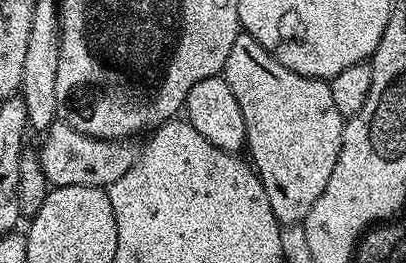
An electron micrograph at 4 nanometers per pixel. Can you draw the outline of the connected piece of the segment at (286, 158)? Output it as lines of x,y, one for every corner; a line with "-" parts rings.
244,33
238,34
231,53
227,53
223,78
231,85
235,101
239,101
248,158
267,193
271,213
275,213
278,224
304,224
311,205
327,189
345,128
328,82
303,77
279,65
272,51

